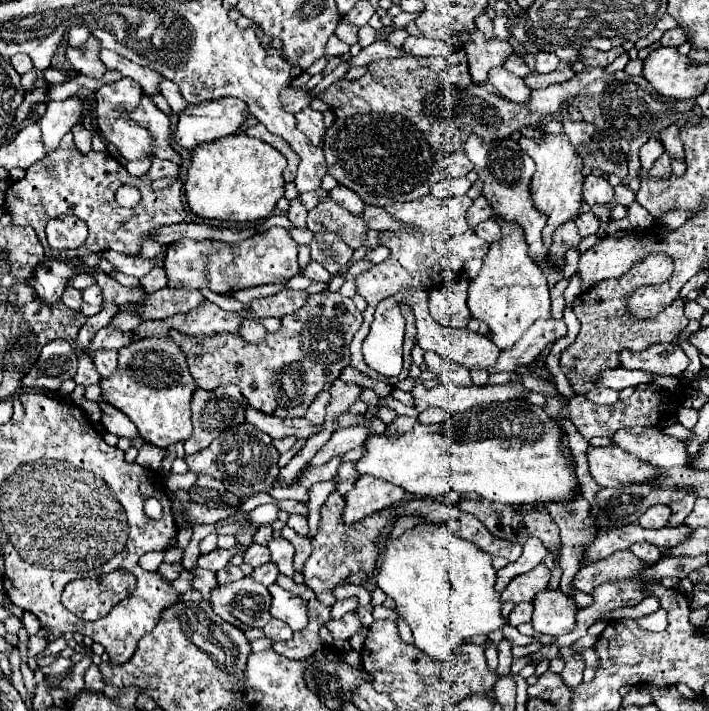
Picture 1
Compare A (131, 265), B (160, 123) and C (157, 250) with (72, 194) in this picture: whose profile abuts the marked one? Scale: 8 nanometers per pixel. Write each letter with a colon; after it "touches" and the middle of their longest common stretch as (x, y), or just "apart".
A: touches (119, 252)
B: touches (167, 160)
C: touches (142, 246)

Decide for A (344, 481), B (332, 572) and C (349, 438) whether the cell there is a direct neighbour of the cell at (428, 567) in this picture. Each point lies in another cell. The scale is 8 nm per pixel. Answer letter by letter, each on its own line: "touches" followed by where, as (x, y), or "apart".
A: apart
B: touches (378, 556)
C: apart

